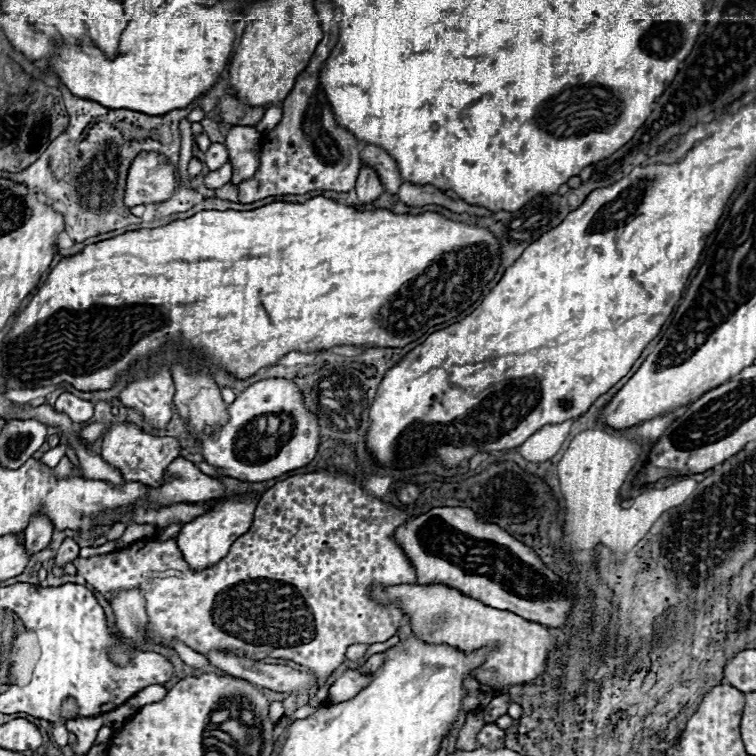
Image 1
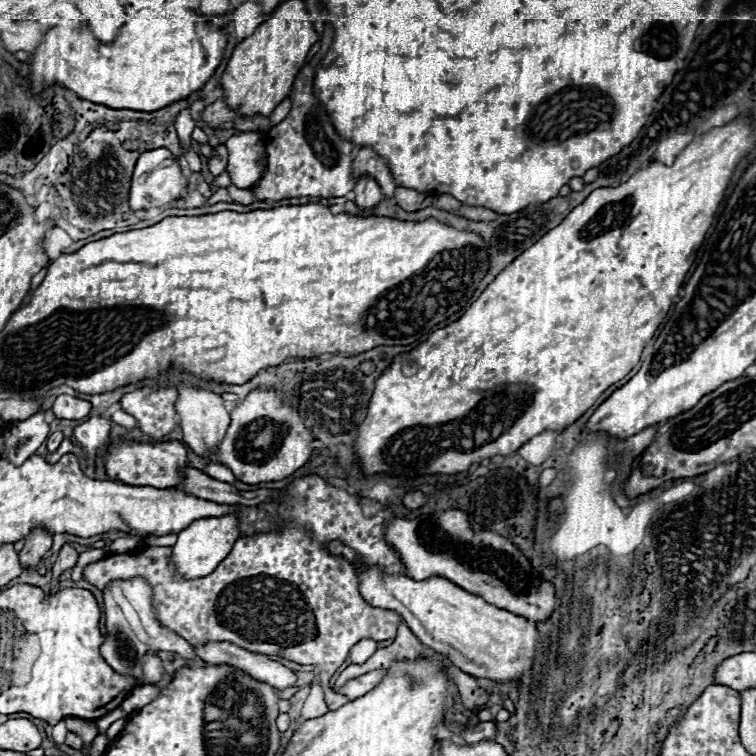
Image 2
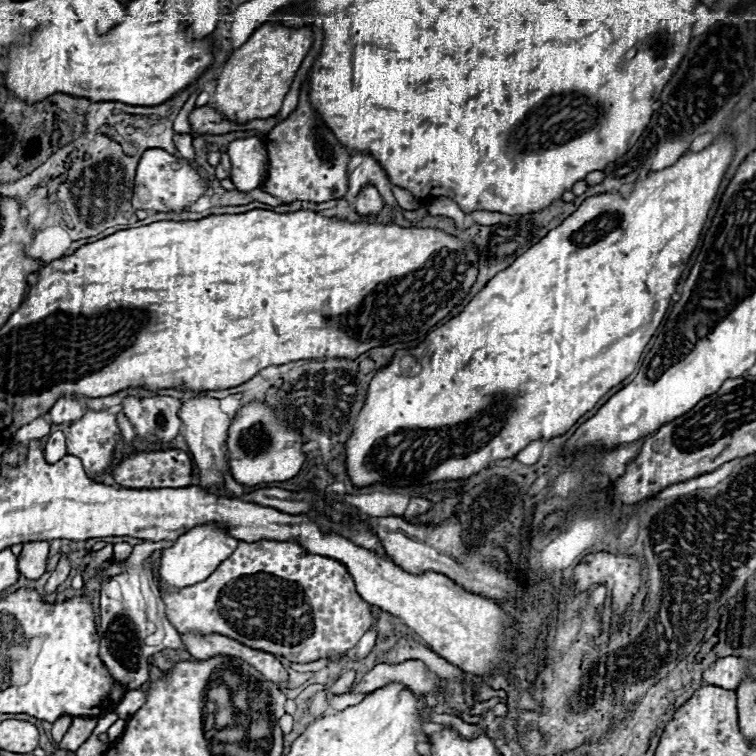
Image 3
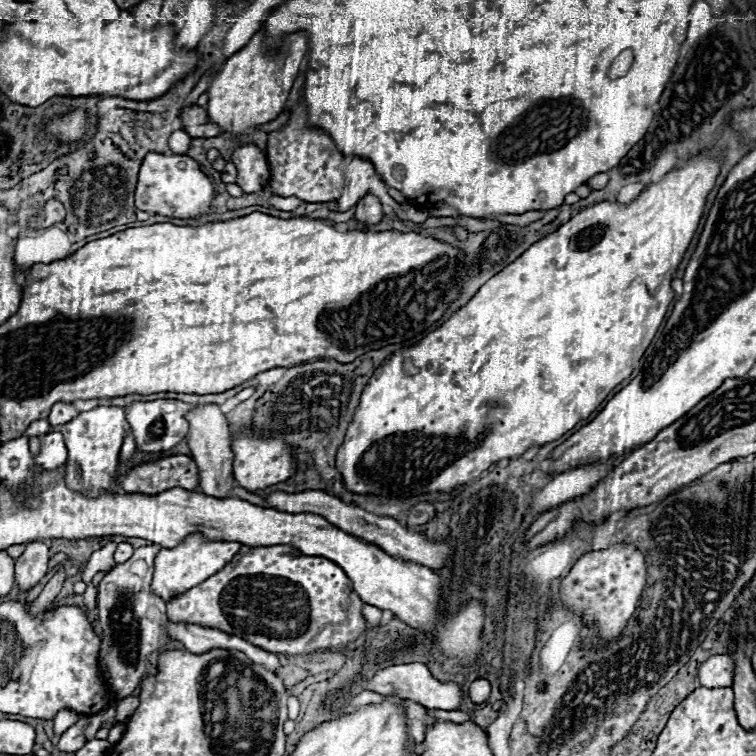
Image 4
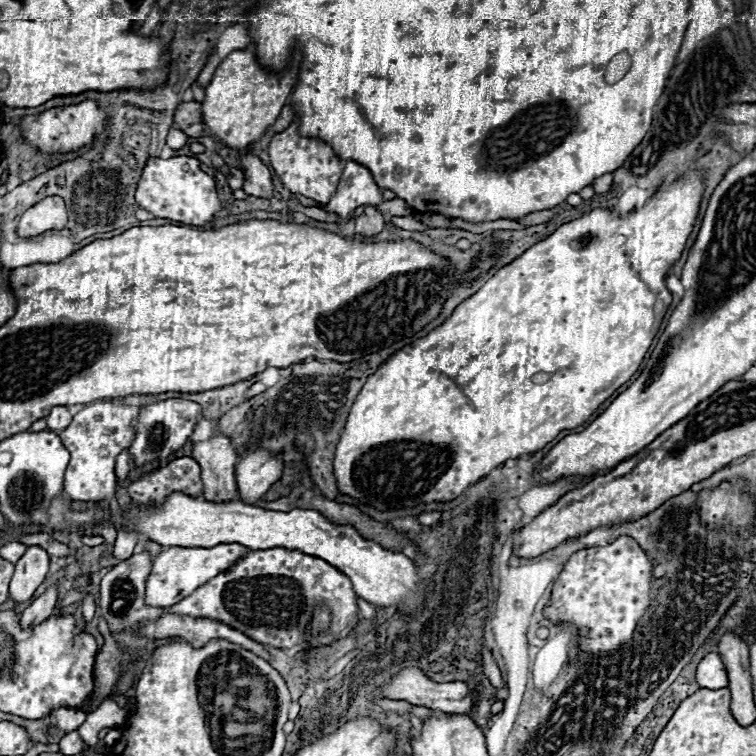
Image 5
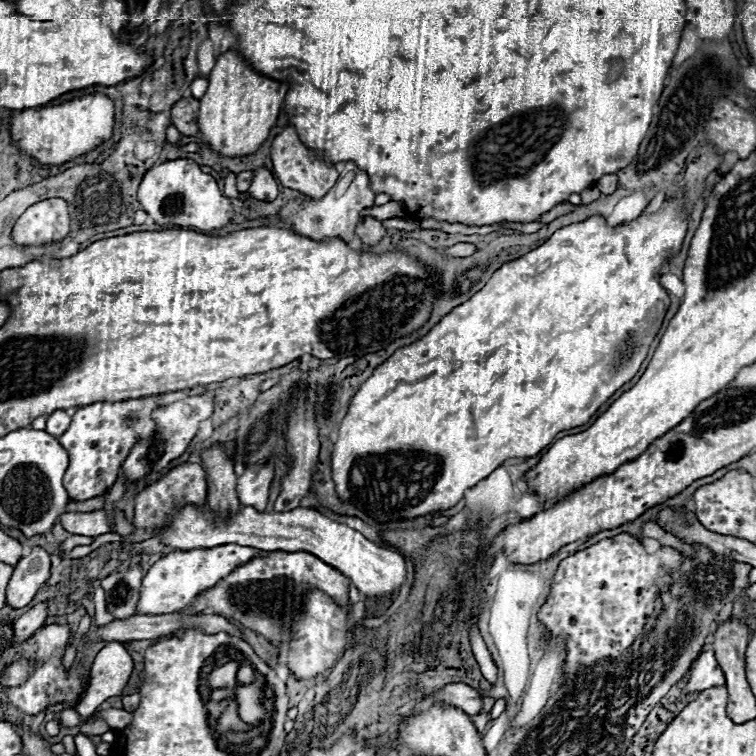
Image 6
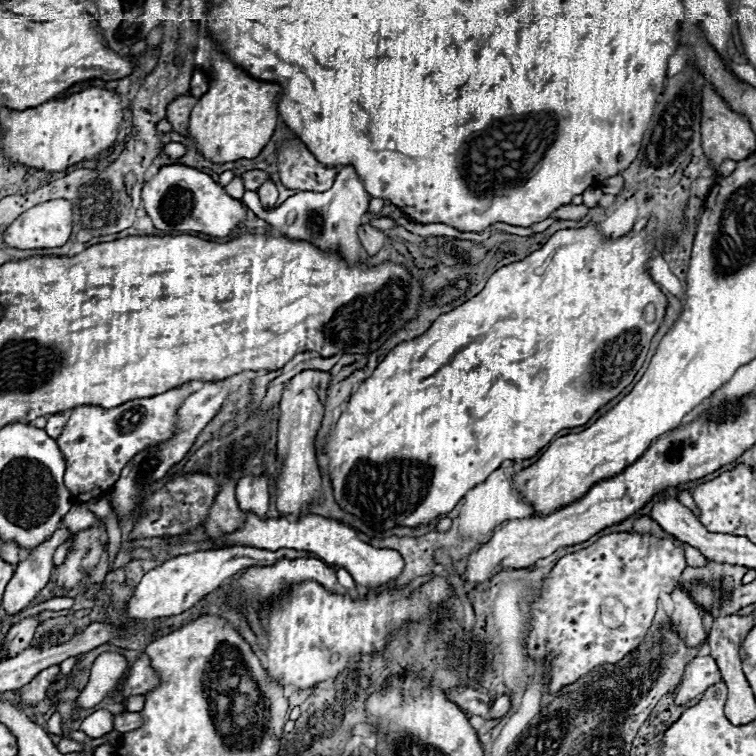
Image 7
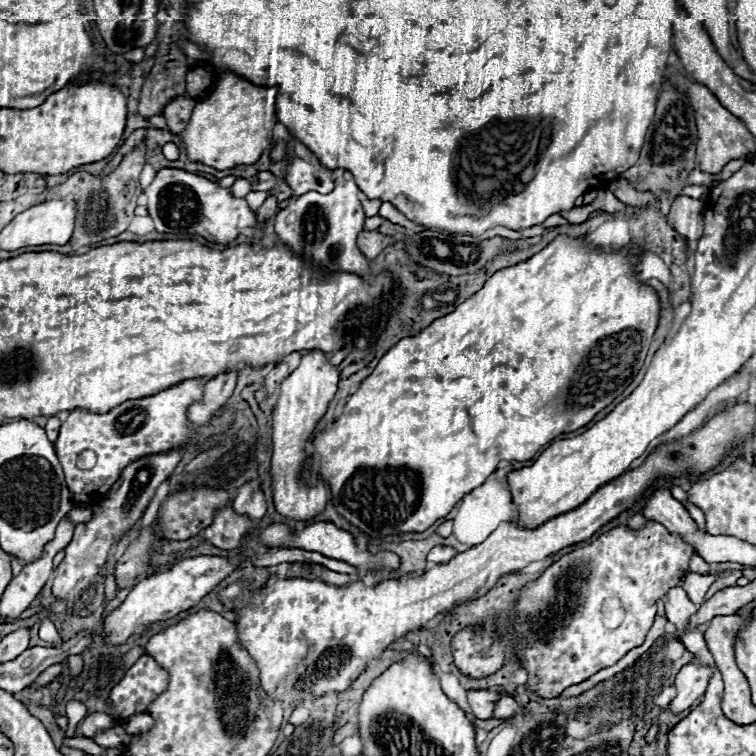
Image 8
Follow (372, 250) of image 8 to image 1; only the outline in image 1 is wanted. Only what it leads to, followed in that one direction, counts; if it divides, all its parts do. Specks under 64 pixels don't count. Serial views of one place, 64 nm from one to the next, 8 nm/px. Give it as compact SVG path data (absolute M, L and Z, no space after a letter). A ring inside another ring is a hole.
M368 166L360 168L360 176L356 180L356 194L358 194L358 200L362 204L372 204L374 200L378 200L378 196L384 192L382 188L382 182L380 178L376 176L376 172Z

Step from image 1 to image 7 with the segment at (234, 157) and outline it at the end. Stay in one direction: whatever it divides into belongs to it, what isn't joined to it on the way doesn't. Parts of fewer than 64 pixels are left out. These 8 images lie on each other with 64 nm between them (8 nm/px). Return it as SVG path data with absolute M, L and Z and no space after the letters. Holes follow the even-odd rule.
M268 180L268 182L258 190L258 196L260 196L260 202L262 202L262 208L264 208L264 210L274 210L274 208L276 208L278 190L276 190L276 186L274 186L272 180Z

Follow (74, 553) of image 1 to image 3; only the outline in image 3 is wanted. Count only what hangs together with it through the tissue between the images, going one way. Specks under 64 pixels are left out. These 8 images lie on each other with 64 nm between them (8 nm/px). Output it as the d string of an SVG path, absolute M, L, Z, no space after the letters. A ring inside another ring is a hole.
M64 556L60 562L58 562L58 566L56 566L56 570L52 572L52 576L50 576L50 580L46 582L46 588L44 588L44 592L46 594L52 594L52 592L56 592L56 588L68 578L68 574L70 574L70 562L68 562L68 558Z

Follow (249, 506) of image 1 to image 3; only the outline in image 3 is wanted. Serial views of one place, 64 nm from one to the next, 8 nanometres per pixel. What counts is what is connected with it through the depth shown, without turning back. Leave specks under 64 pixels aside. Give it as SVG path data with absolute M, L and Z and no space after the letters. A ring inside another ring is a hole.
M204 524L188 530L170 548L162 550L162 556L158 560L158 574L156 574L160 590L180 590L206 580L226 558L232 556L236 546L238 540L228 536L224 528L218 528L214 524Z

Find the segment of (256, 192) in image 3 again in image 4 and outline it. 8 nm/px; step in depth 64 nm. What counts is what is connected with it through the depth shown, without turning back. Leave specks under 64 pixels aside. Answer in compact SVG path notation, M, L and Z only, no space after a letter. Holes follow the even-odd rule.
M271 196L268 199L268 202L273 205L274 208L282 211L293 211L300 205L300 199L296 197L279 197L279 196Z

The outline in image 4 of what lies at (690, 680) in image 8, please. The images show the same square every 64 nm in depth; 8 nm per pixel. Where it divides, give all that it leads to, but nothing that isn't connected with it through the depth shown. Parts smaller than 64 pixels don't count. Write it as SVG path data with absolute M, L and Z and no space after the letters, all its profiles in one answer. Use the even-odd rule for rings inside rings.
M716 654L698 668L700 684L706 688L730 688L734 678L734 662L728 654Z

